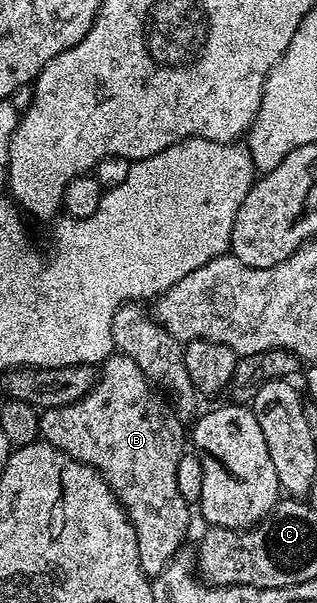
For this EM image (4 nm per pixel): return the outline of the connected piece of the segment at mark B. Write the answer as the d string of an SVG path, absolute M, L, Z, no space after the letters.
M118 351L114 352L113 356L101 362L97 380L93 382L87 395L83 395L83 399L67 407L46 409L40 414L39 433L44 440L68 457L90 465L101 474L125 509L131 527L135 529L139 567L150 579L161 573L163 567L167 567L167 563L171 563L173 556L186 544L185 536L189 533L191 505L183 499L183 495L179 495L179 487L175 484L175 470L179 467L179 459L187 451L187 429L174 412L173 405L155 392L154 386L144 377L135 360Z

